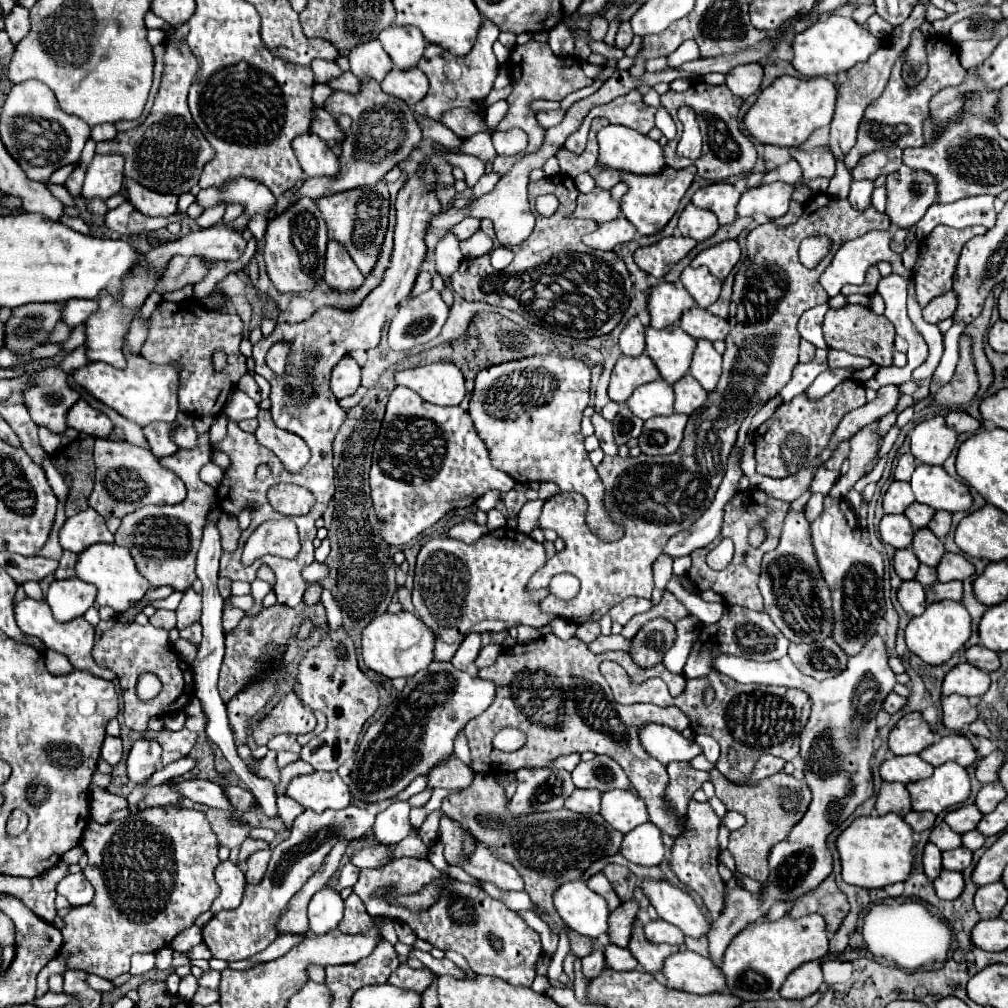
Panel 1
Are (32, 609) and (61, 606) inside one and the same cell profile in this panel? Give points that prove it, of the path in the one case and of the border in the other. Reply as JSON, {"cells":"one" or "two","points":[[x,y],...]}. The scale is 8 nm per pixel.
{"cells":"two","points":[[45,598],[51,608],[53,617],[57,621],[67,622],[75,619],[75,617],[83,616]]}

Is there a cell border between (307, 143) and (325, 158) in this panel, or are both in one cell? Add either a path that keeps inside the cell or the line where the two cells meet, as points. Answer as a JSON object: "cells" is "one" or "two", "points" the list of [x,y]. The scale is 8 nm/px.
{"cells":"one","points":[[317,151]]}

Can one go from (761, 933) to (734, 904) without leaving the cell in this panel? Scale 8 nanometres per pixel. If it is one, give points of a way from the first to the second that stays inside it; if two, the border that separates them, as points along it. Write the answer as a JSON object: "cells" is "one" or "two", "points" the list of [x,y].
{"cells":"two","points":[[720,968],[723,955],[731,941],[737,936],[737,933],[740,933],[751,923],[764,920]]}

